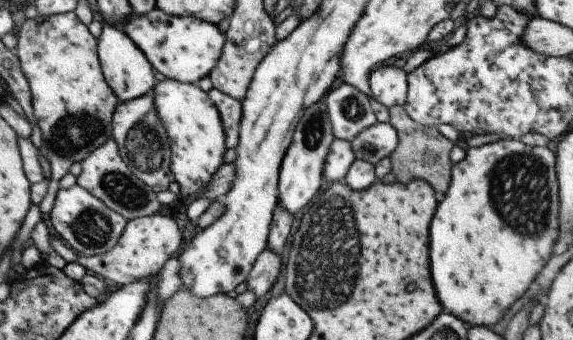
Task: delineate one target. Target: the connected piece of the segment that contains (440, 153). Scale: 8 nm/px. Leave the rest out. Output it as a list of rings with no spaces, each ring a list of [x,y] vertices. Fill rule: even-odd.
[[[402,106],[390,107],[388,113],[390,115],[388,124],[396,131],[397,135],[396,148],[389,156],[390,173],[394,176],[394,181],[396,183],[407,183],[411,180],[426,181],[434,192],[445,194],[450,182],[450,171],[454,165],[449,159],[453,143],[440,135],[437,127],[416,125],[406,115]],[[424,153],[427,157],[425,161],[423,161]]]

